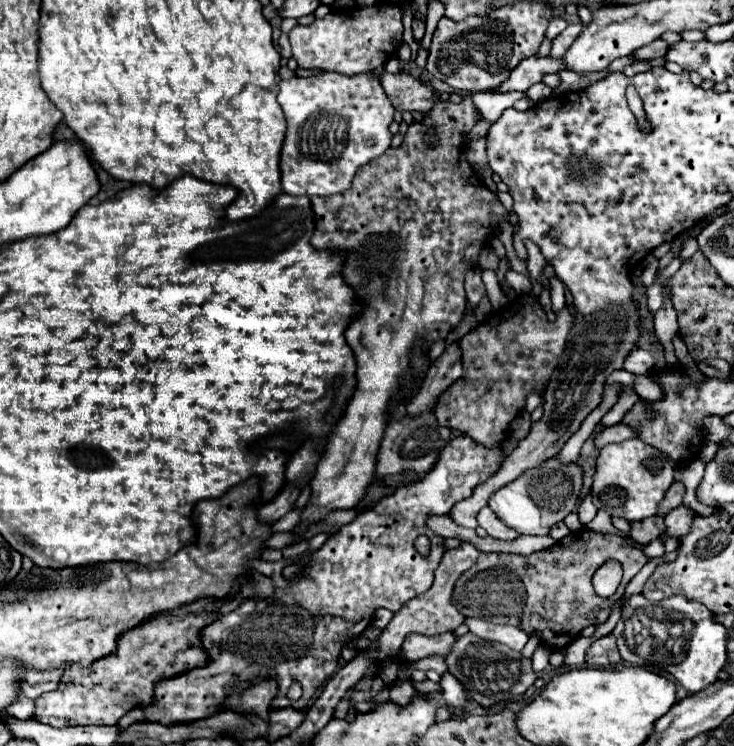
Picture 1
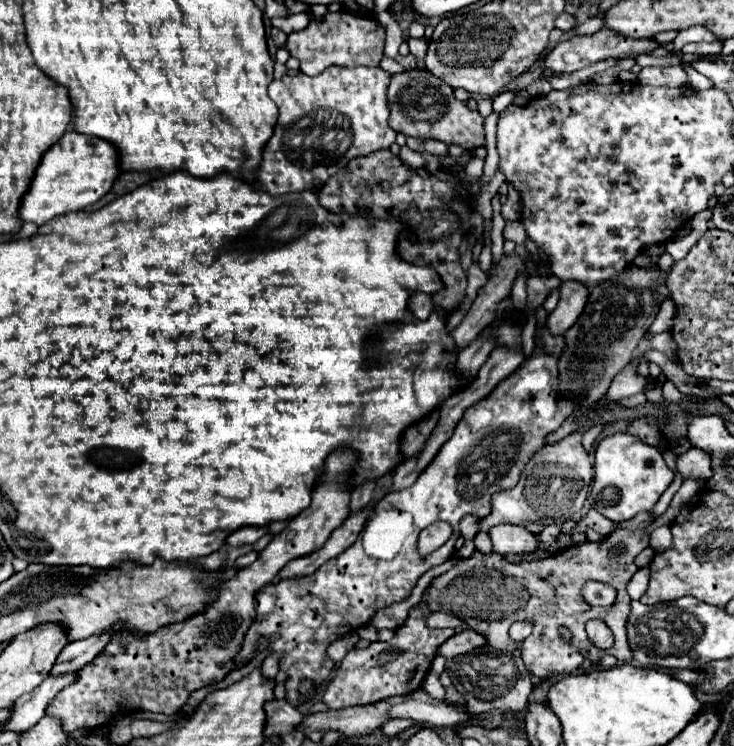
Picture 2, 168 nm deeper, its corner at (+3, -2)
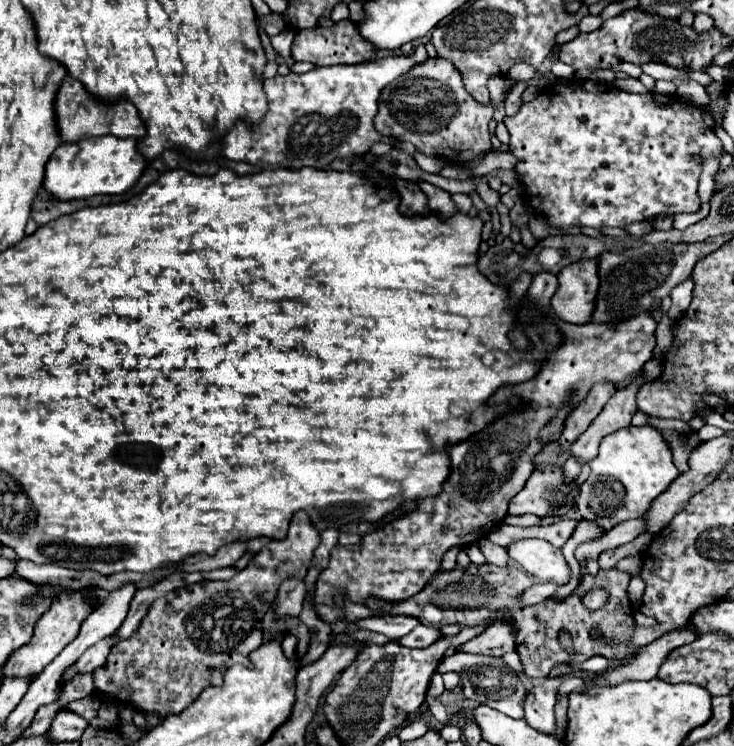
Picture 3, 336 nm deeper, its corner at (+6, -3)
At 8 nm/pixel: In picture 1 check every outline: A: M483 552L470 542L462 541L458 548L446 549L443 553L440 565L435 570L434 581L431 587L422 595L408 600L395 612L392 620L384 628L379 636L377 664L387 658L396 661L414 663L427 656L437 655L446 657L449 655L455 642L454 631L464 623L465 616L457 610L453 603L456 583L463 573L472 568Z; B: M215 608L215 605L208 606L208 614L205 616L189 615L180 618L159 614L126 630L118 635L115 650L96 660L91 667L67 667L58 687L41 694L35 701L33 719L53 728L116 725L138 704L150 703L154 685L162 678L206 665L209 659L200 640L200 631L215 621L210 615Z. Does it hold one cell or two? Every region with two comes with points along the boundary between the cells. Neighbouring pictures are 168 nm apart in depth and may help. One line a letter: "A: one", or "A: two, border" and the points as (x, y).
A: two, border (452, 633), (445, 631), (434, 635), (408, 634), (404, 638), (403, 658)
B: one

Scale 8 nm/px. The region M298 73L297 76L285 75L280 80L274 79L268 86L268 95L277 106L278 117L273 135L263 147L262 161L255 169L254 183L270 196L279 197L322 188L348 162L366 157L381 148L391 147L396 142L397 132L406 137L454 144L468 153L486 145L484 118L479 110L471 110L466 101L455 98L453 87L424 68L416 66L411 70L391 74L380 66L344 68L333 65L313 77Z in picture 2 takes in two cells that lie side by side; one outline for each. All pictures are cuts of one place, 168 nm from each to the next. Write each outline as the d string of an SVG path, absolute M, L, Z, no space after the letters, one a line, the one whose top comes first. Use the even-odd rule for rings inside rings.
M333 65L313 77L298 73L297 76L285 75L280 80L274 79L268 86L268 95L277 106L278 117L273 135L263 147L262 161L255 169L254 183L270 196L302 193L302 190L316 191L348 162L366 157L381 148L388 149L397 138L388 123L390 110L386 94L392 78L390 72L380 66L344 68Z
M417 66L411 70L392 74L388 86L386 101L390 110L389 127L395 133L421 140L440 140L446 145L460 146L473 153L479 146L486 145L484 118L479 110L471 110L466 101L455 98L454 88L447 82Z

